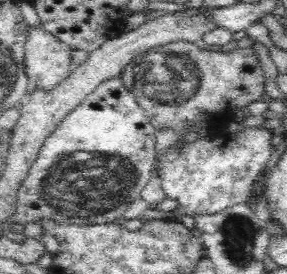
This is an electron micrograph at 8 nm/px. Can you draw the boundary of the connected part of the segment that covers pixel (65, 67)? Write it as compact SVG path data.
M28 23L24 46L24 70L28 82L52 88L72 68L70 51L66 43Z

